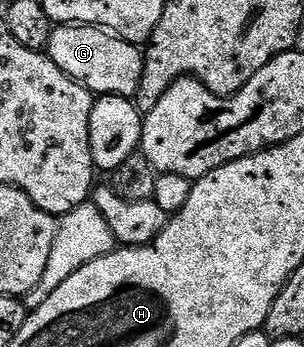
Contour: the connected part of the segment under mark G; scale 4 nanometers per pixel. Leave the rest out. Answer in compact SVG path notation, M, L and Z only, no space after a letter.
M54 26L50 32L48 53L65 74L95 96L115 94L133 99L138 93L143 51L135 43L126 42L108 30L97 26Z

